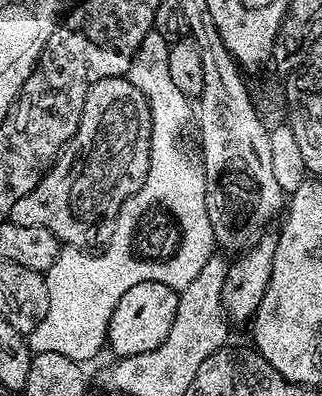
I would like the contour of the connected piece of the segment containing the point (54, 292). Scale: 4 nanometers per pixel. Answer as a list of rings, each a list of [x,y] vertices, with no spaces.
[[[152,31],[142,41],[138,53],[134,57],[132,67],[128,70],[126,78],[142,92],[148,99],[148,104],[152,109],[152,140],[150,141],[150,169],[142,189],[134,193],[132,203],[138,205],[145,203],[151,205],[154,202],[166,201],[174,208],[176,215],[180,217],[182,225],[182,245],[178,245],[178,253],[175,258],[171,258],[165,263],[144,263],[132,251],[131,242],[120,239],[112,239],[108,243],[108,248],[101,255],[88,255],[87,250],[65,246],[60,255],[54,261],[54,265],[44,275],[46,281],[46,293],[50,297],[50,309],[46,309],[46,317],[34,330],[26,336],[28,346],[33,349],[72,349],[68,347],[104,347],[108,341],[108,326],[113,309],[116,308],[117,301],[126,293],[126,289],[134,289],[142,281],[158,281],[162,285],[170,285],[178,293],[202,273],[202,265],[210,261],[210,257],[217,250],[218,244],[214,237],[214,225],[210,223],[210,213],[206,207],[206,181],[204,180],[204,168],[199,162],[196,163],[188,156],[188,151],[184,148],[184,130],[188,127],[188,122],[193,122],[194,107],[187,95],[174,85],[170,78],[170,61],[168,60],[168,49],[170,44]]]

